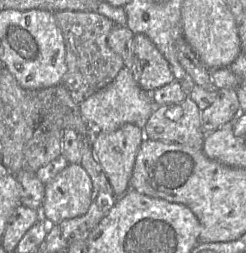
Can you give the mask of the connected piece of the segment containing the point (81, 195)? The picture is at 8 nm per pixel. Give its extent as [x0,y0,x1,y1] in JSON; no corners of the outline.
[41,163,92,224]

